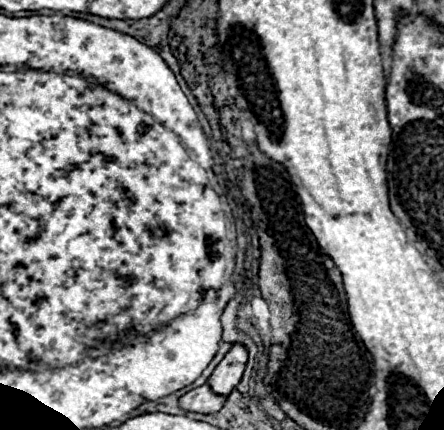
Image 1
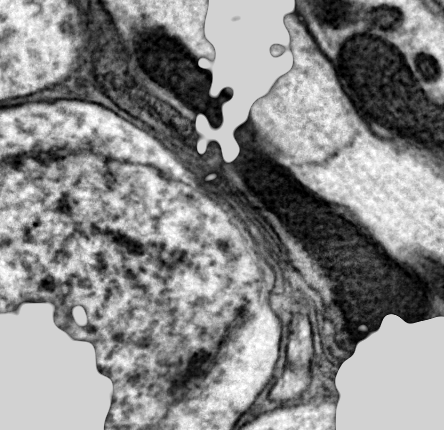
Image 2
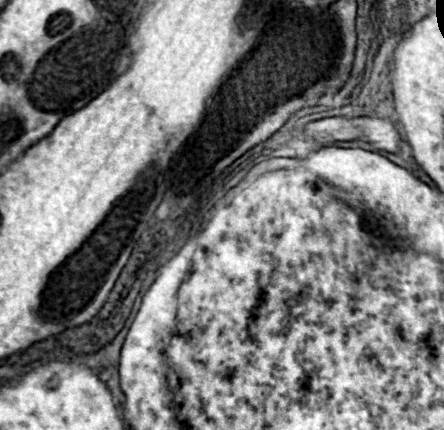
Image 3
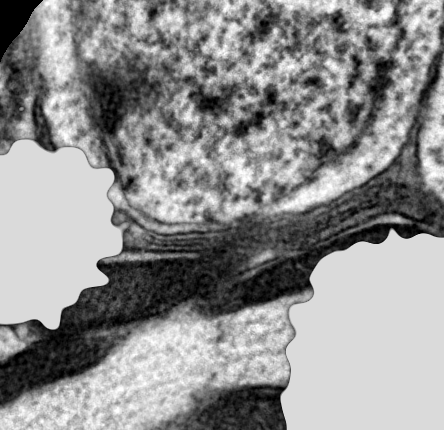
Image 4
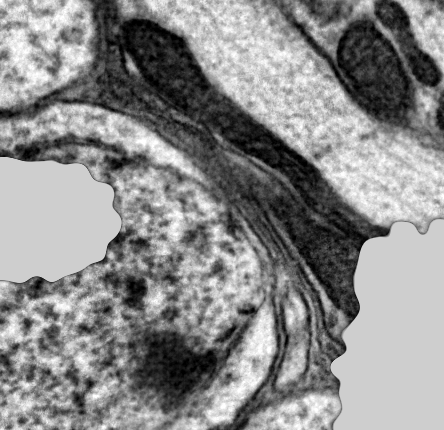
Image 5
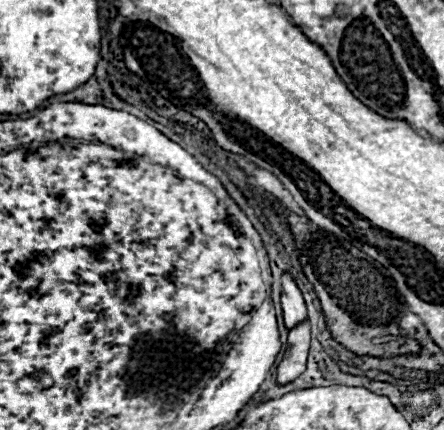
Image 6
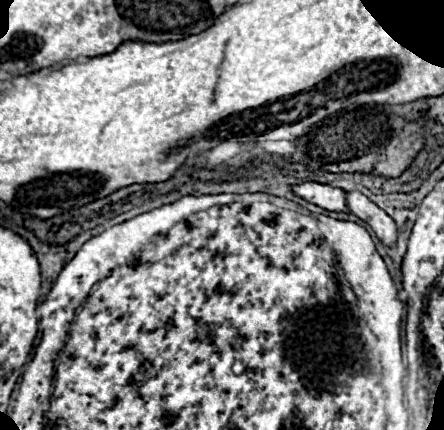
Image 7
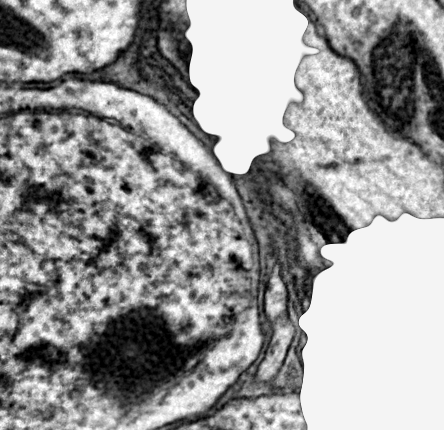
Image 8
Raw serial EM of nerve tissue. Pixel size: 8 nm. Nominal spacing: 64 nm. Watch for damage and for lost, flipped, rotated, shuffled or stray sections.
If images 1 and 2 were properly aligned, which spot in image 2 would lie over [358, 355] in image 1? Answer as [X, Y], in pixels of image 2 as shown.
[408, 276]

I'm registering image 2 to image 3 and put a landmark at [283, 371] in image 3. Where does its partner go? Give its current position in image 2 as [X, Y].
[61, 263]

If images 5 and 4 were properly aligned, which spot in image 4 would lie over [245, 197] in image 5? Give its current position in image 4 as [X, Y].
[225, 244]

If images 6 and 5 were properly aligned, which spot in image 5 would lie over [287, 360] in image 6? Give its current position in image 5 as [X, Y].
[287, 360]

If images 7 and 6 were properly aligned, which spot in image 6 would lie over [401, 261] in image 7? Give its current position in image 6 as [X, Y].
[272, 393]

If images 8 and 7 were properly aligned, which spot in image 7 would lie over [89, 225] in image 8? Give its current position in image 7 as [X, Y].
[185, 343]

